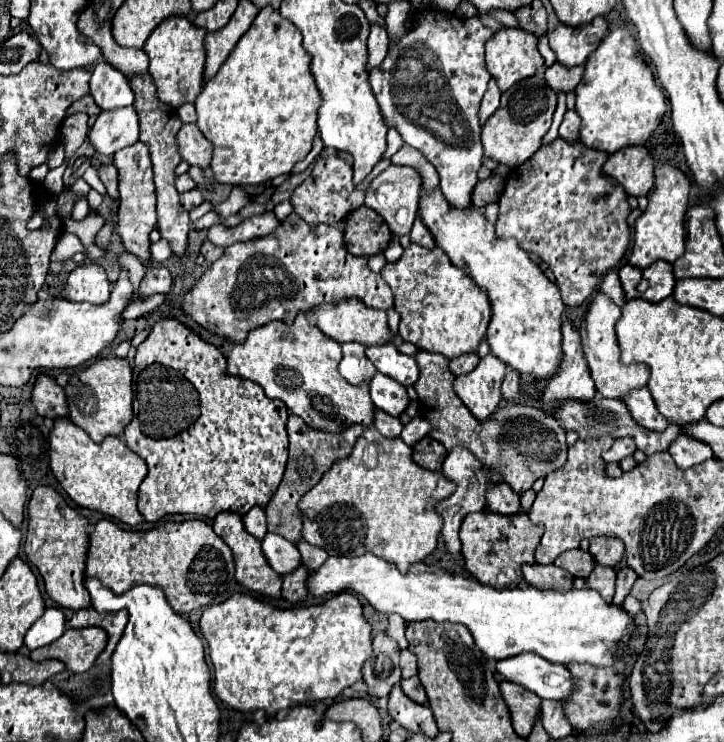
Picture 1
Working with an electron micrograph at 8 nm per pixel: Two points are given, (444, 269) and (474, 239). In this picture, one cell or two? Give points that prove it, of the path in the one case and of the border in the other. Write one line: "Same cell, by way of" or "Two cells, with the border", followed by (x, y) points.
Two cells, with the border (437, 245), (450, 257), (452, 264), (465, 270), (466, 274), (488, 295), (492, 317), (485, 338)

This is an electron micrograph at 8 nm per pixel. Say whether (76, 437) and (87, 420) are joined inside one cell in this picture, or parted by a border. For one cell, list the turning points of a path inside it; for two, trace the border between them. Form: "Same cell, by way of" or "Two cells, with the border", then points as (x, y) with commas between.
Two cells, with the border (68, 417), (98, 444), (101, 444), (104, 438), (108, 436), (122, 436)

